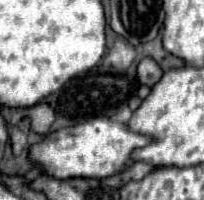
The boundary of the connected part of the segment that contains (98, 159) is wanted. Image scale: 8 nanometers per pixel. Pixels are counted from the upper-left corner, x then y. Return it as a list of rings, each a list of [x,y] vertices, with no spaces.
[[[93,117],[85,123],[63,127],[49,133],[41,143],[29,147],[29,159],[41,167],[43,173],[53,175],[55,179],[73,179],[73,177],[95,177],[105,179],[119,173],[131,163],[131,151],[143,147],[151,137],[129,131],[125,123],[111,121],[107,117]]]

